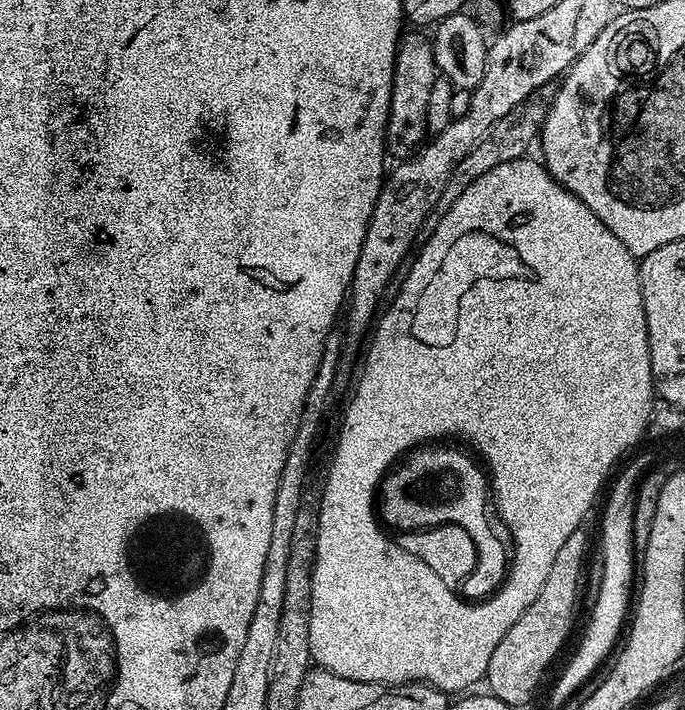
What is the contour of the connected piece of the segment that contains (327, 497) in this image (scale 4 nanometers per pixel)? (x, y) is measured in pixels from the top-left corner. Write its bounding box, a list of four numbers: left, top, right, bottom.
[310,158,654,694]

